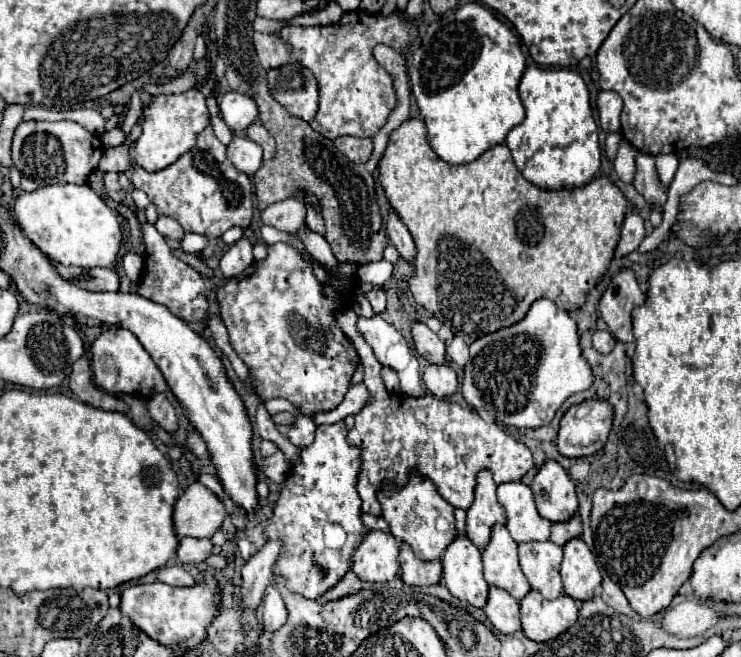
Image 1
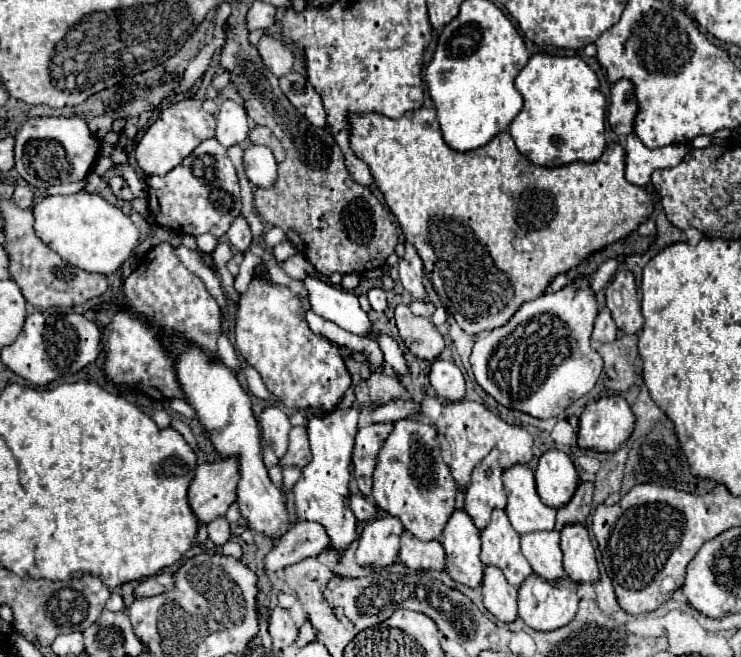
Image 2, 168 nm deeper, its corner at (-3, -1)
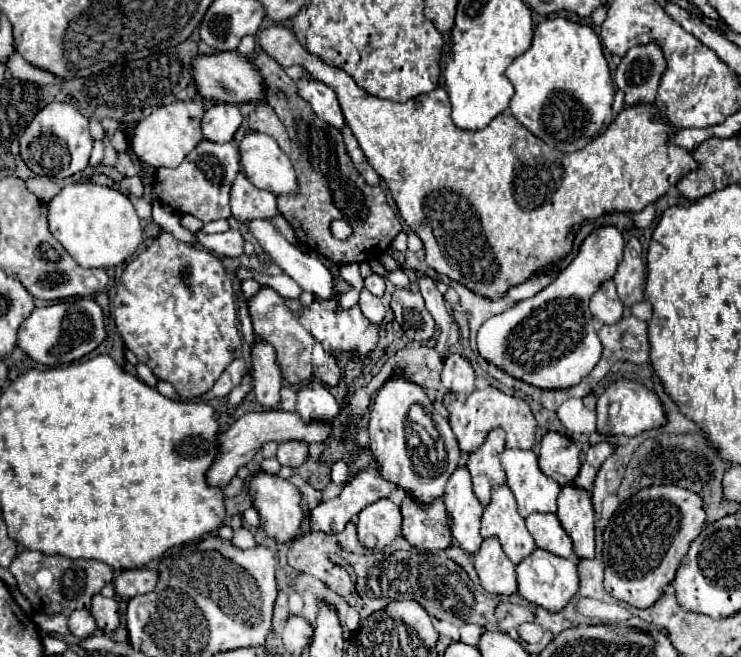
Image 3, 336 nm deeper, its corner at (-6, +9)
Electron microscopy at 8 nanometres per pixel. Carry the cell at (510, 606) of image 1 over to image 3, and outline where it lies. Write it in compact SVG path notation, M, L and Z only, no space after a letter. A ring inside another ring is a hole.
M495 537L483 541L481 549L473 555L473 565L485 591L493 595L507 595L507 597L517 593L515 565L503 553Z

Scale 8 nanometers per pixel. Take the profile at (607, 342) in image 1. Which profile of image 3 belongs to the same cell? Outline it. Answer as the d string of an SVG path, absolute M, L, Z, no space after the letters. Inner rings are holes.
M611 279L605 281L601 289L593 295L589 309L593 317L597 317L603 325L615 325L621 319L623 305L621 305L621 299L617 297L617 291Z

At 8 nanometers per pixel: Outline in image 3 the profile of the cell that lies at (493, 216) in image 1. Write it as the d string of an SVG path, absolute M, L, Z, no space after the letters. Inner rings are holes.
M281 25L265 27L259 33L259 45L281 67L297 63L337 93L345 123L351 127L367 161L387 183L403 221L423 241L427 265L439 275L465 285L489 301L501 299L511 287L525 283L549 265L565 259L573 249L575 233L585 221L611 211L639 213L649 203L663 197L685 173L697 169L697 163L687 149L669 143L673 129L665 125L665 121L653 119L653 105L633 105L623 109L601 137L593 139L585 149L565 155L533 137L509 111L497 115L483 131L457 129L449 117L449 97L443 87L405 103L373 97L357 87L345 71L331 67L305 51L293 31Z

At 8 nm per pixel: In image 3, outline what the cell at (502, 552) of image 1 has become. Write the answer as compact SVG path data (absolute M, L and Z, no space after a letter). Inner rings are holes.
M507 485L493 489L491 503L485 507L481 519L481 537L497 537L505 555L515 565L537 549L531 533L525 527L525 519L517 513L517 501Z

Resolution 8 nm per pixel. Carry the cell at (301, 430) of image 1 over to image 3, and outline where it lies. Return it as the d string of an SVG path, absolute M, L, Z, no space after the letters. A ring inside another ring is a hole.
M283 441L279 443L279 451L277 451L277 461L281 465L289 465L293 469L297 469L301 463L305 463L309 457L309 447L303 441Z

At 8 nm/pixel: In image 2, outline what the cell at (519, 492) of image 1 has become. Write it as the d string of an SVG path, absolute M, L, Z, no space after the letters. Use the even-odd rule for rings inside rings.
M514 465L502 473L504 491L508 497L506 515L512 527L524 535L530 531L552 531L556 509L542 503L536 493L534 473L528 465Z

